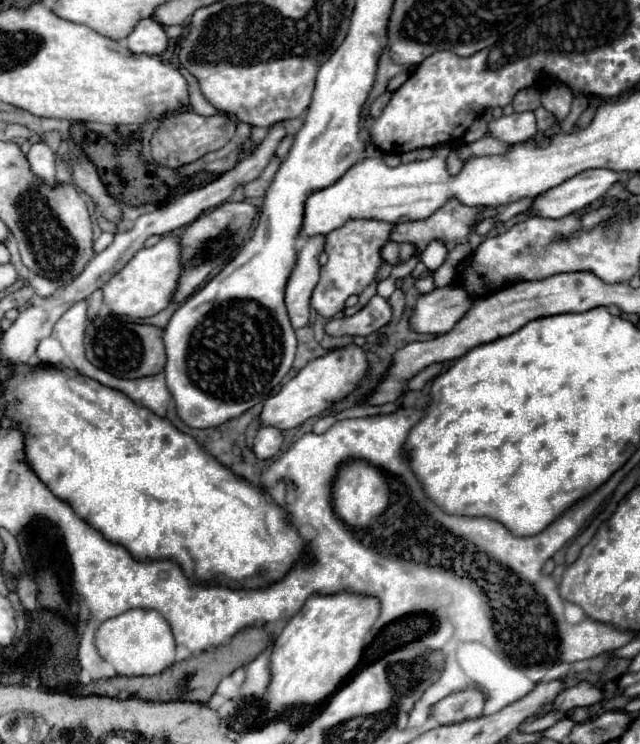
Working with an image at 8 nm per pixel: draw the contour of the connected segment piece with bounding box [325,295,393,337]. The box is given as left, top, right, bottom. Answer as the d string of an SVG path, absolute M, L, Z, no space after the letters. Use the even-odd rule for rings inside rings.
M375 295L353 317L341 317L327 323L327 335L371 335L381 331L393 319L393 309L387 299Z

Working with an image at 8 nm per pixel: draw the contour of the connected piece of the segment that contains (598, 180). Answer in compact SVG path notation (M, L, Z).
M613 169L583 171L539 195L531 205L531 211L537 213L539 217L549 217L549 219L567 217L569 213L583 209L589 203L601 199L619 179L621 173Z

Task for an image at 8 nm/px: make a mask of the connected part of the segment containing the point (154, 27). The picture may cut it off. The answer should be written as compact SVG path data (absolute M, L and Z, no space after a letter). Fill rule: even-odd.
M141 19L133 33L125 39L125 45L133 53L147 53L147 55L161 55L169 47L169 37L163 25L157 25L153 19Z

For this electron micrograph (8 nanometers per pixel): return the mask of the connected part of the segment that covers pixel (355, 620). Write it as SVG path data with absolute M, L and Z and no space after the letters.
M363 593L311 595L303 609L291 617L271 653L271 685L263 699L261 719L279 715L291 705L317 703L331 695L355 669L365 647L365 635L381 613L381 601Z

